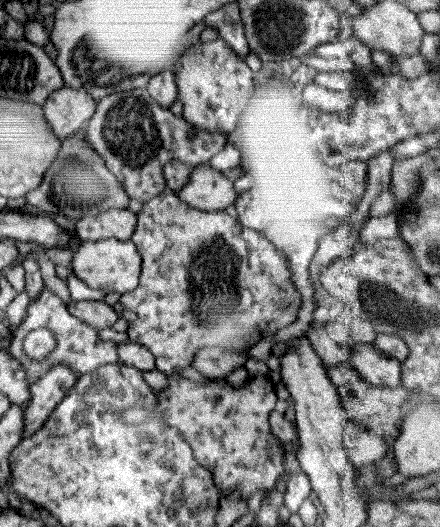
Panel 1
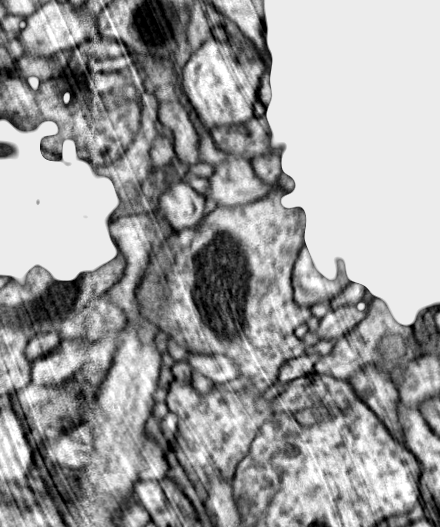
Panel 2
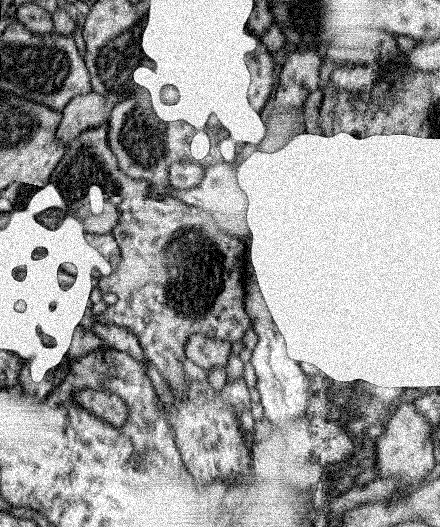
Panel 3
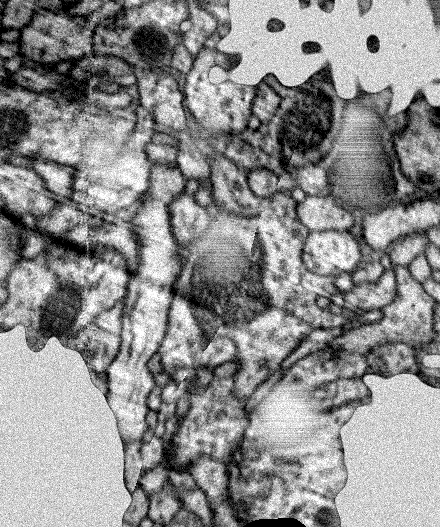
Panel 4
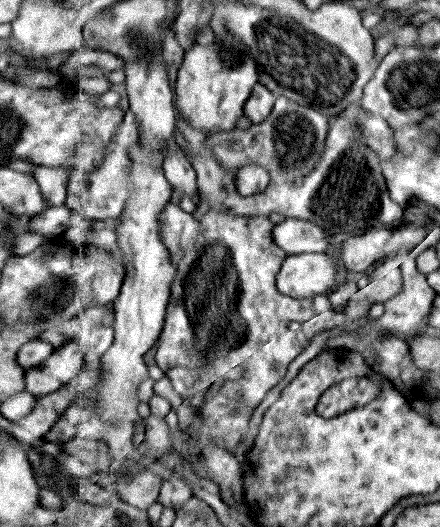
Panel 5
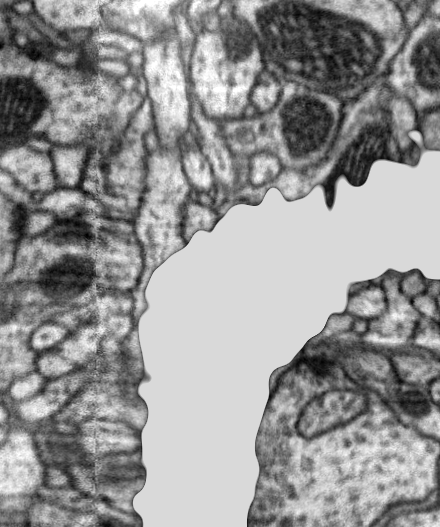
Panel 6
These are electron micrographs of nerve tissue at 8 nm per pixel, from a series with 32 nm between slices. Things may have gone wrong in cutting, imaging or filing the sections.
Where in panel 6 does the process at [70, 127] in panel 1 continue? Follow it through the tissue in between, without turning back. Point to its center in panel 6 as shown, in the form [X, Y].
[404, 122]

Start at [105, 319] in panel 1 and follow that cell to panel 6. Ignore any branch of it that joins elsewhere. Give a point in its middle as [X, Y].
[371, 302]

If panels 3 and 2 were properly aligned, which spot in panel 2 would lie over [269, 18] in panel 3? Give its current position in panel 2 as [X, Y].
[188, 27]

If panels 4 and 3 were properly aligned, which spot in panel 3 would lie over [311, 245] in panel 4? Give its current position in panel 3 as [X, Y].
[111, 245]

